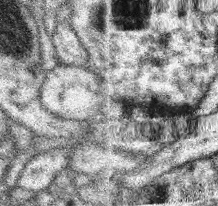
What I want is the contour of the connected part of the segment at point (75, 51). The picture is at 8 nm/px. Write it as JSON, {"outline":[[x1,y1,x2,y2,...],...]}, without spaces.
{"outline":[[68,19,63,22,56,22,55,32,51,37,53,46,56,48,55,56,60,65,84,66,87,63,89,56,72,31]]}

